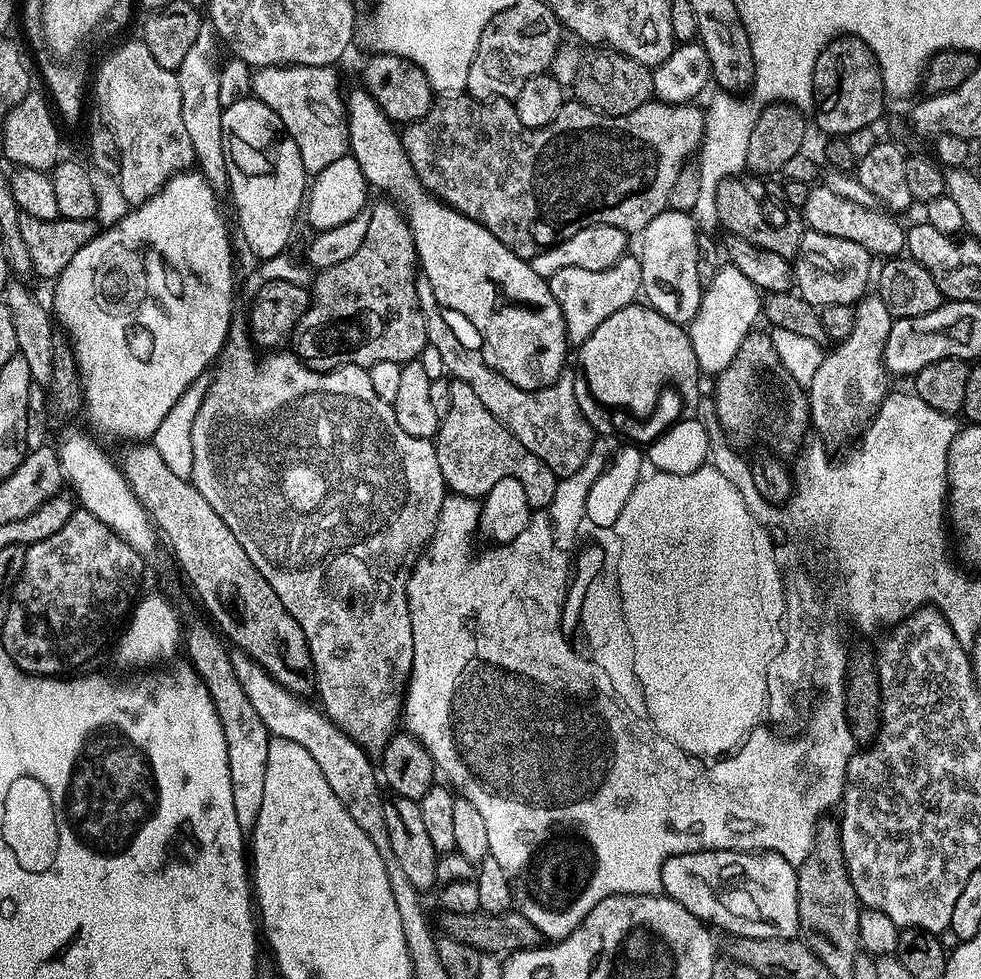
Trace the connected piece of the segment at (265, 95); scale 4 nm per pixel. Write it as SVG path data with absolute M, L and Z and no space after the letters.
M275 64L269 68L257 68L252 74L251 95L262 101L286 126L288 133L294 138L298 146L298 154L302 158L305 173L317 174L338 161L343 156L349 155L348 147L348 118L346 115L346 96L340 93L340 80L336 77L335 67L329 66L302 66L301 64Z

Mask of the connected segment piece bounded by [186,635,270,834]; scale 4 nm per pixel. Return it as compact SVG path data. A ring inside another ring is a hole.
M219 635L216 636L192 636L189 640L187 637L186 648L188 644L191 665L207 685L208 692L216 704L216 712L220 715L230 766L230 788L234 790L234 814L238 818L238 826L248 834L258 822L258 810L262 810L262 790L266 786L270 733L235 677L225 641Z

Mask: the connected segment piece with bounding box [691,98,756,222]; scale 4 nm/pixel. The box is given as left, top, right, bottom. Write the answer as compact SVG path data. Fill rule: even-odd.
M728 98L728 101L709 115L704 129L704 142L698 153L698 167L702 178L702 190L698 190L698 206L694 206L691 215L697 219L709 218L718 221L718 210L714 206L716 187L720 180L736 178L746 168L746 146L750 142L750 130L756 121L754 108L748 104L739 104L739 99Z

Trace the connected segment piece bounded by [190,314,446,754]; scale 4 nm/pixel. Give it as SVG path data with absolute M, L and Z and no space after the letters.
M236 314L232 317L232 328L228 331L228 341L224 343L224 350L218 357L218 367L212 376L212 384L208 388L206 398L202 400L202 406L198 408L198 418L194 418L194 430L192 431L192 441L194 442L194 466L192 467L191 481L192 485L198 490L198 494L202 494L202 498L206 498L206 502L210 502L210 506L214 506L214 510L218 510L218 518L222 518L222 522L226 522L226 526L230 526L234 538L238 538L238 542L242 542L242 550L246 550L246 554L250 558L250 562L254 562L254 566L262 574L262 578L266 578L266 582L274 588L274 593L281 599L282 606L286 608L290 615L297 620L298 626L305 632L305 640L308 643L311 663L314 665L315 675L318 677L318 686L320 682L320 700L322 703L322 711L333 723L337 725L350 739L358 743L369 754L383 753L384 747L390 742L390 738L394 735L398 728L398 721L402 716L402 692L395 688L396 680L392 675L407 677L412 671L412 623L410 622L410 606L408 605L408 573L416 564L418 553L432 539L433 533L436 532L436 522L440 517L442 510L442 502L446 495L444 479L442 472L438 470L438 454L436 453L436 445L431 439L422 437L412 437L410 434L402 430L395 418L395 410L391 403L383 401L382 398L374 392L371 386L371 378L369 369L357 368L354 364L346 364L343 368L334 368L331 372L315 372L312 368L307 368L304 363L288 350L272 350L264 361L256 360L256 352L253 341L250 339L249 333L246 332L240 338L238 333L234 331L237 328L246 328L246 320L243 315Z

